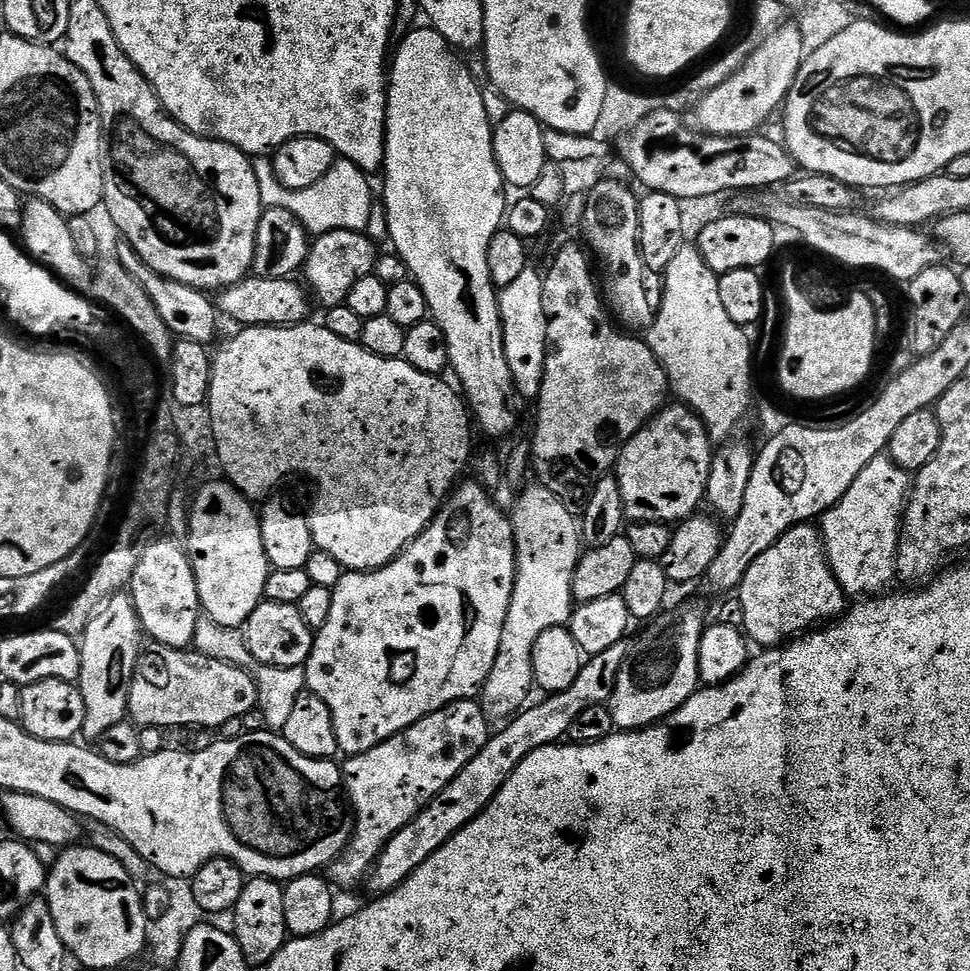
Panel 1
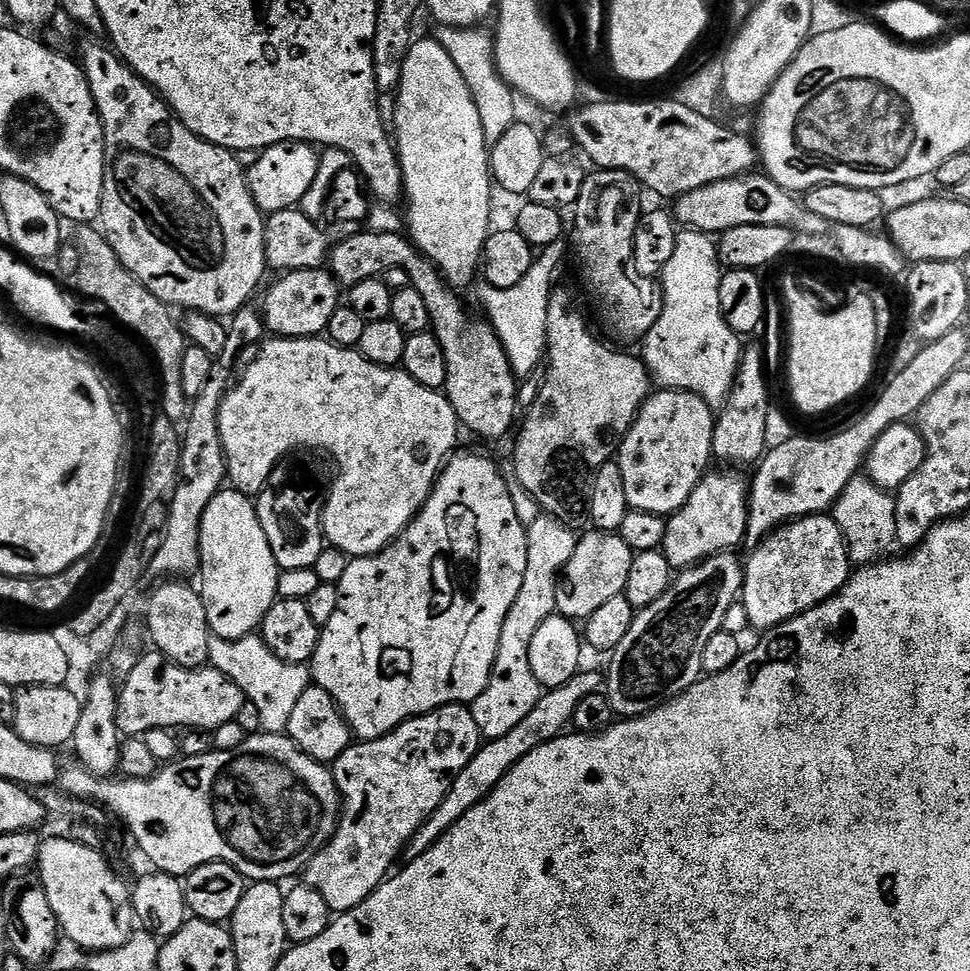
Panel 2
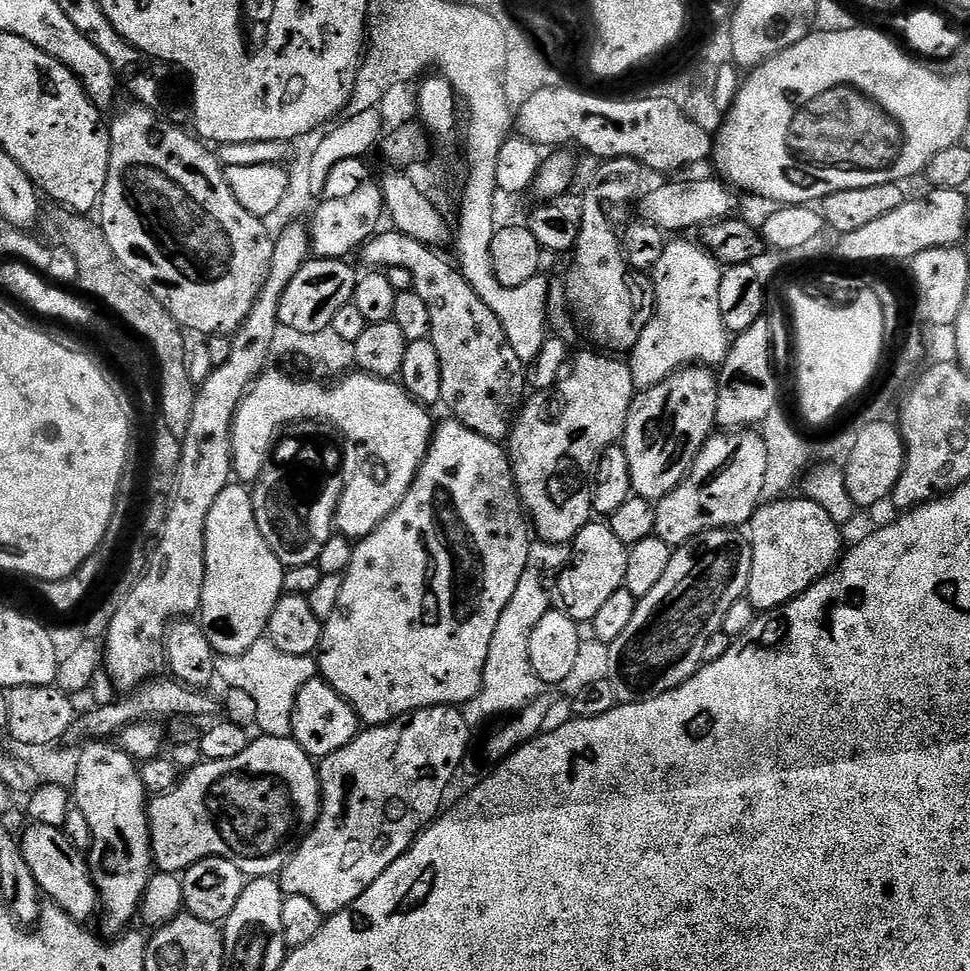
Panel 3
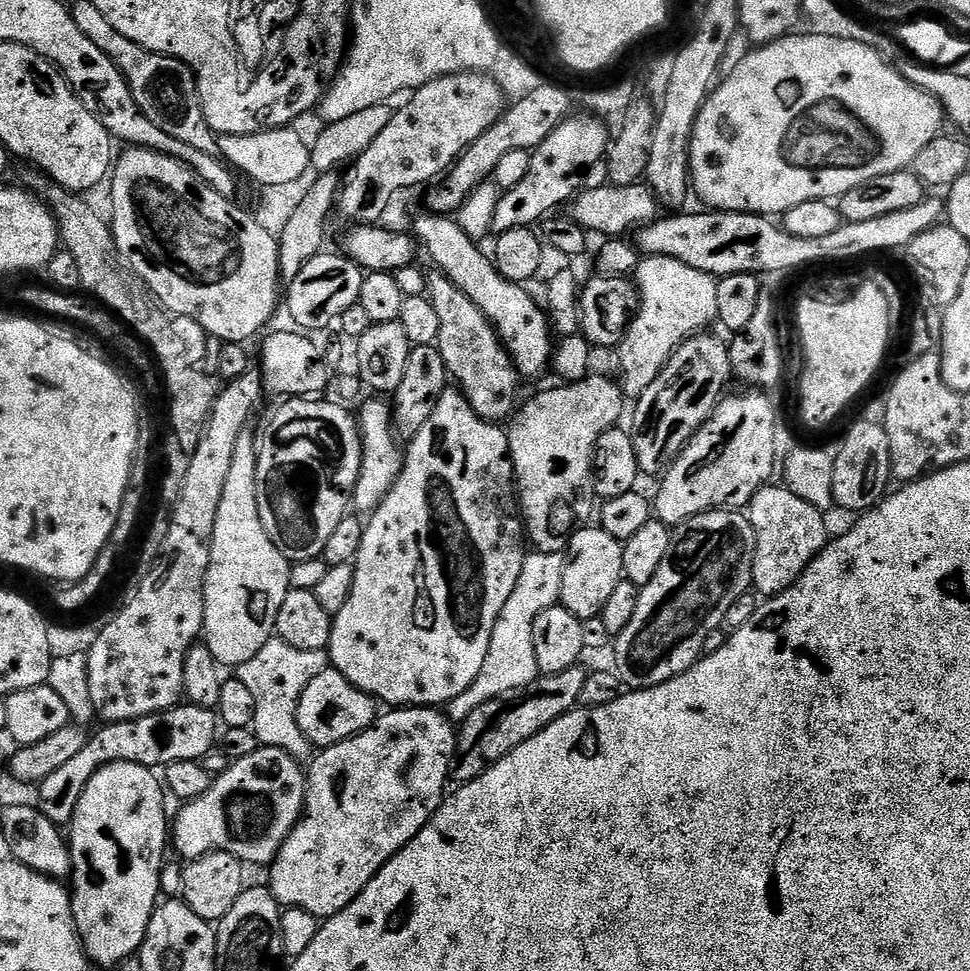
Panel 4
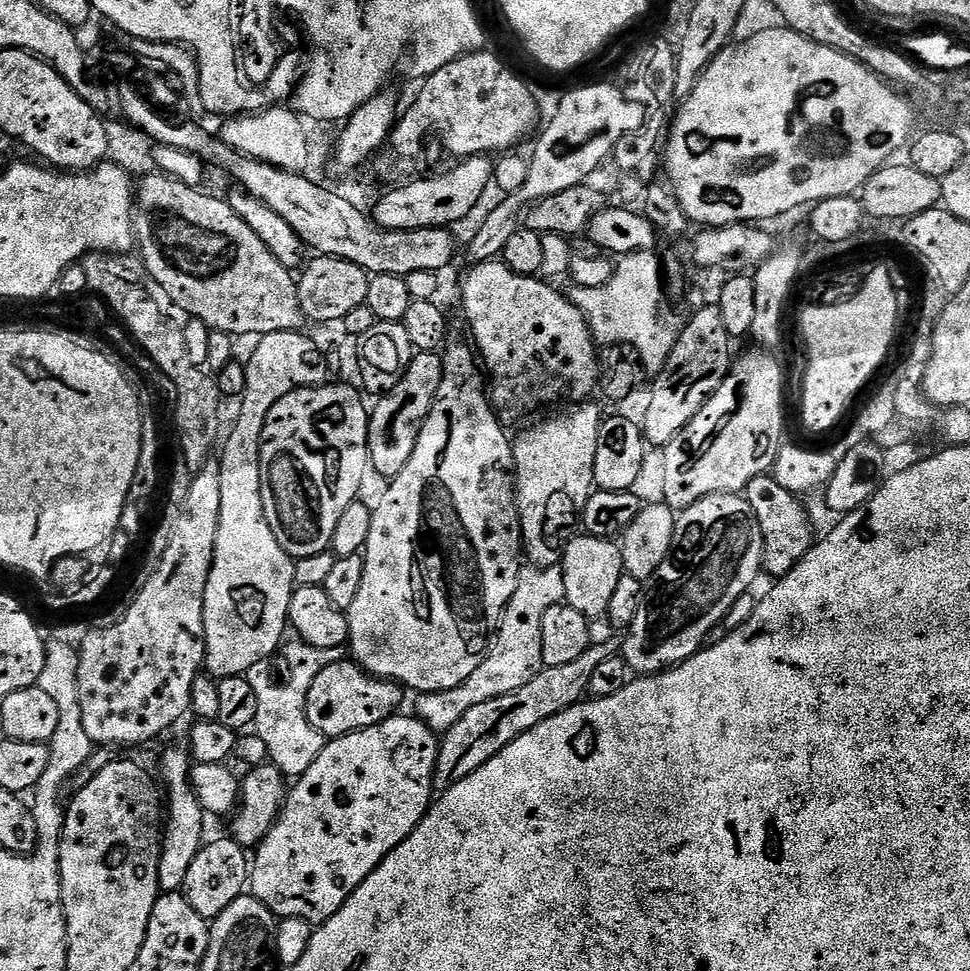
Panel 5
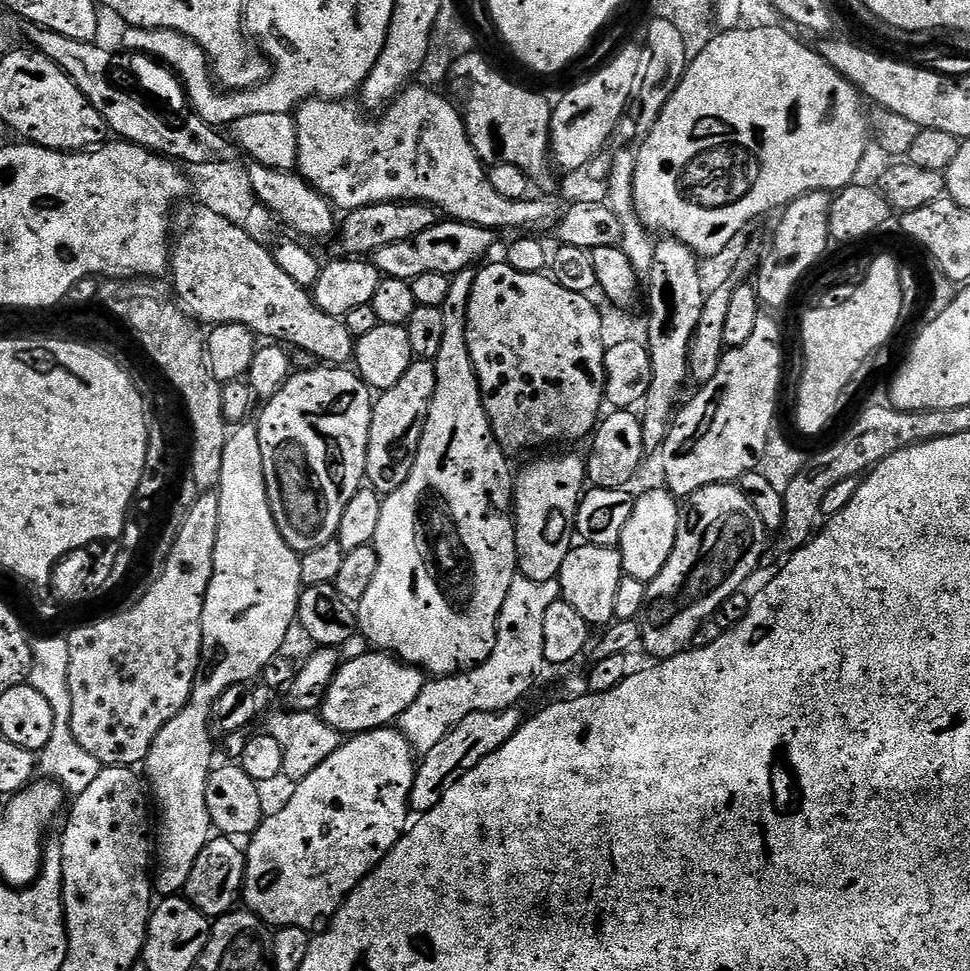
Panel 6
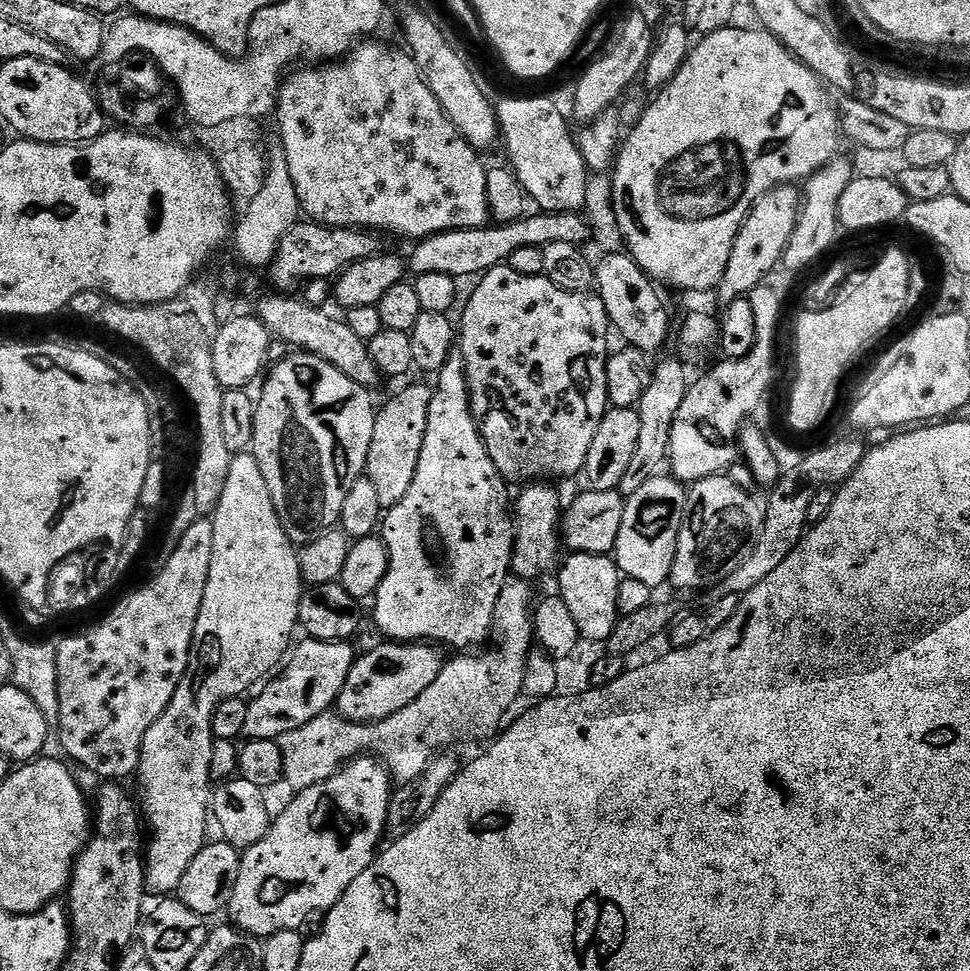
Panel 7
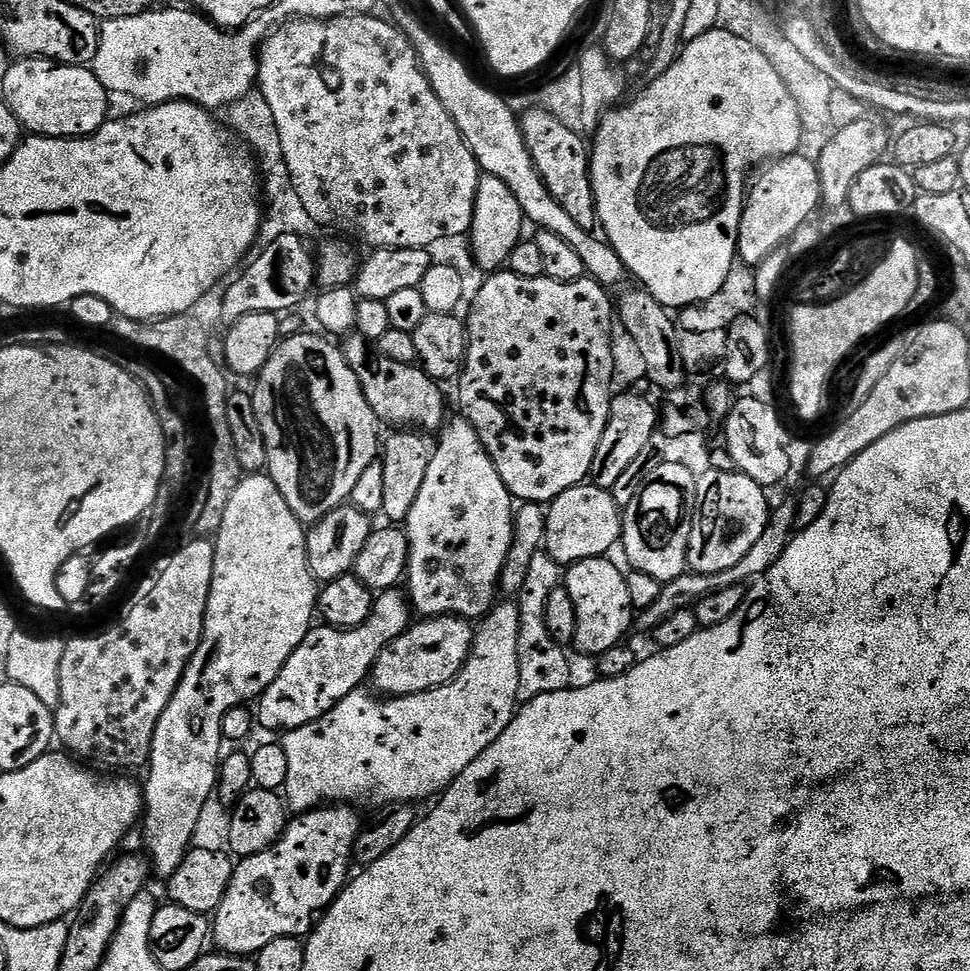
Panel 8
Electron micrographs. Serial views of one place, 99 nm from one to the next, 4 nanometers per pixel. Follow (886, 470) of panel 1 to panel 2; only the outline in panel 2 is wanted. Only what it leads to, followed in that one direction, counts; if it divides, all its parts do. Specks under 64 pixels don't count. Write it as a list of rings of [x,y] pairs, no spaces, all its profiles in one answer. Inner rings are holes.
[[[858,474],[836,499],[834,519],[842,530],[848,546],[848,558],[853,565],[875,564],[885,555],[888,547],[896,544],[896,502],[893,493],[882,488],[867,475]]]

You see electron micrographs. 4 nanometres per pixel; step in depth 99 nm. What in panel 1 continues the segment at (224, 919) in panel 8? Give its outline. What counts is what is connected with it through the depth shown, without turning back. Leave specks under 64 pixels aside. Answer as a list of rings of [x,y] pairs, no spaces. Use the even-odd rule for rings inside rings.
[[[475,699],[459,700],[422,718],[417,724],[402,730],[386,742],[374,746],[374,750],[347,757],[343,761],[342,771],[346,794],[356,817],[356,829],[352,831],[352,837],[344,847],[344,853],[330,866],[331,883],[344,890],[355,889],[356,883],[359,880],[361,883],[372,871],[376,859],[380,857],[380,851],[388,845],[390,838],[394,838],[398,830],[405,828],[464,769],[466,762],[470,762],[470,758],[474,758],[474,754],[478,754],[478,750],[486,746],[489,735],[490,721],[479,703]]]

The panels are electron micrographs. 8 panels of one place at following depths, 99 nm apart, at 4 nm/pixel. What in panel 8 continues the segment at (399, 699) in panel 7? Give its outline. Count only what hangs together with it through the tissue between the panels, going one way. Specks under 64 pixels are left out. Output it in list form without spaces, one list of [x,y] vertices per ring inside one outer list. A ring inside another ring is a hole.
[[[429,616],[413,623],[384,647],[370,673],[370,684],[385,697],[413,696],[448,684],[472,652],[474,628],[463,616]],[[419,622],[421,624],[419,624]],[[472,627],[472,628],[471,628]],[[376,688],[377,689],[376,689]]]

